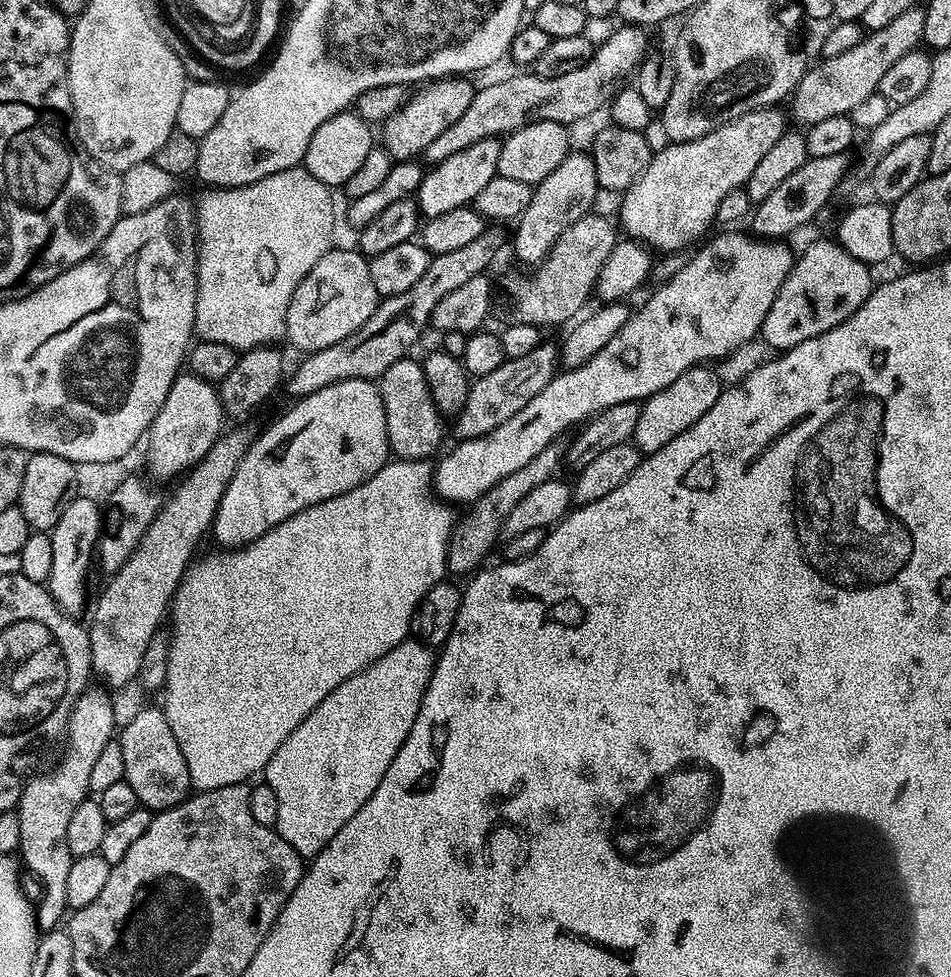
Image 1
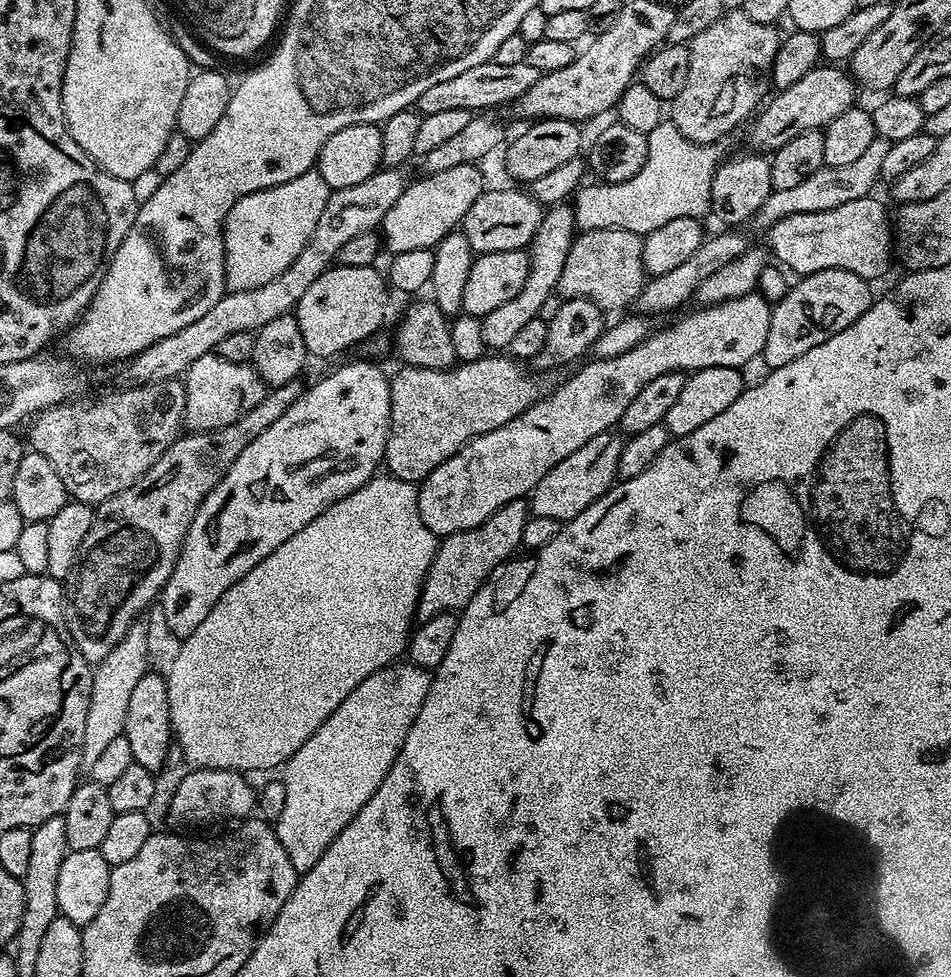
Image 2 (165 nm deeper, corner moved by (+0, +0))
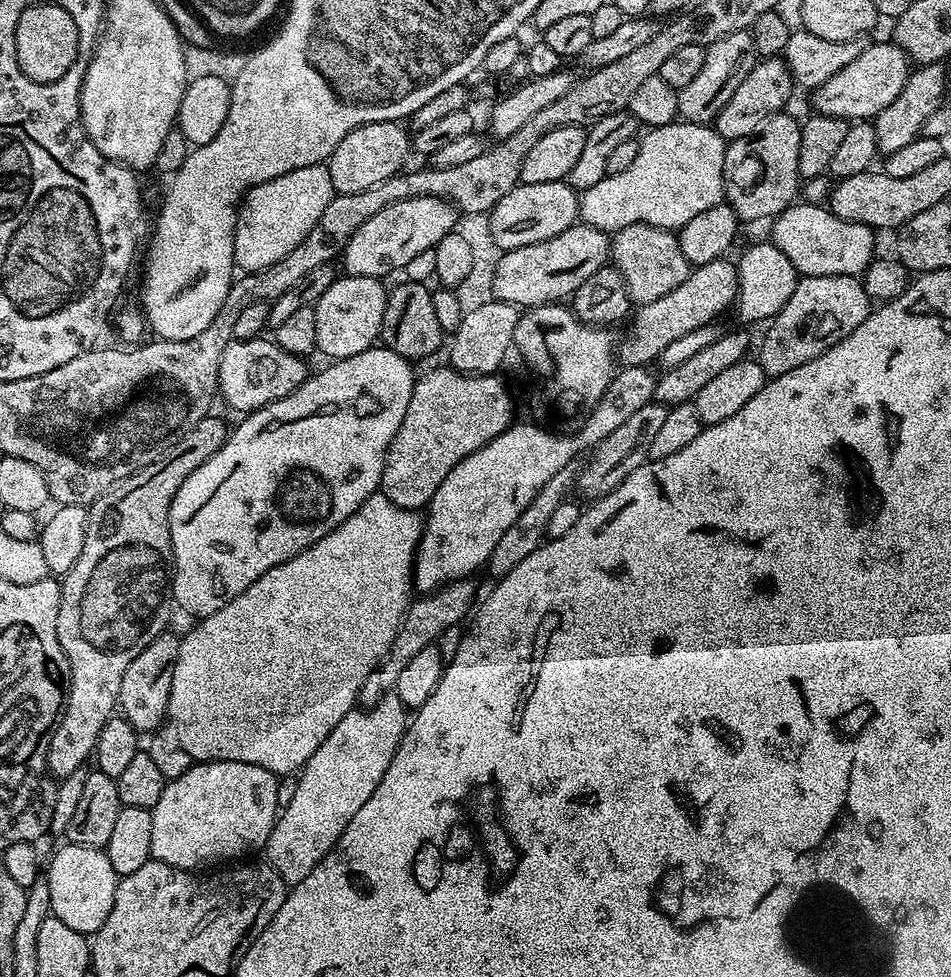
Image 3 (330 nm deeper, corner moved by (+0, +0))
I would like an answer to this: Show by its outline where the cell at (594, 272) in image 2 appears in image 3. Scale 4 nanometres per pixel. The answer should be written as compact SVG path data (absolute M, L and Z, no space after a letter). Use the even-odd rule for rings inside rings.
M635 224L621 228L611 237L611 242L611 263L623 274L633 305L658 302L658 298L670 294L670 290L678 290L678 286L686 282L693 270L686 254L682 254L680 237L675 231L649 224Z

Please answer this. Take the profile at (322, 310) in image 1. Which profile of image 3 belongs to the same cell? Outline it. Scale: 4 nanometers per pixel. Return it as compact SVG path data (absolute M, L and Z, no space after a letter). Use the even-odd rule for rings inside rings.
M341 275L318 298L314 305L314 327L318 338L316 347L325 352L332 360L350 358L354 354L362 354L367 348L373 347L380 340L382 314L386 314L388 292L384 288L385 281L374 276Z

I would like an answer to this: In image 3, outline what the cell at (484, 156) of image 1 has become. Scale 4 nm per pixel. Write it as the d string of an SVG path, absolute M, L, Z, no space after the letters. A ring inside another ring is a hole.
M433 196L406 198L378 210L374 218L366 218L344 247L343 271L349 276L374 276L388 278L395 270L403 270L422 250L430 250L453 232L458 217L457 209L448 200Z

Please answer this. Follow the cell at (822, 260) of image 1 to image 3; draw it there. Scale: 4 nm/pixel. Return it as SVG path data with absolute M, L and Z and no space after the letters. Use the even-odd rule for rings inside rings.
M800 276L794 294L782 306L778 315L767 325L768 333L760 344L758 359L765 377L781 376L794 366L818 358L830 346L834 346L850 330L862 326L868 317L870 301L864 289L863 279L854 276Z

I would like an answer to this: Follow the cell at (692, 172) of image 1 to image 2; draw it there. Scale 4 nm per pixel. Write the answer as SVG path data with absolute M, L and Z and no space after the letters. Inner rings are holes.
M817 66L814 70L810 70L810 74L798 78L794 86L779 89L775 93L776 97L769 104L767 101L755 113L756 125L752 128L751 147L760 154L774 153L782 146L786 146L790 138L794 138L797 134L806 134L806 130L815 128L822 130L830 122L834 122L838 114L853 107L857 103L858 85L845 69L843 72L840 68L843 67Z

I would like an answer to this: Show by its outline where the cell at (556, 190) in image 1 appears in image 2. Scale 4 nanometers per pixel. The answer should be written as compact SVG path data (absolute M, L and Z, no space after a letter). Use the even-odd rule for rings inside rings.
M567 203L549 207L544 213L542 222L528 245L528 277L526 286L518 290L518 295L510 298L498 310L490 310L490 314L479 317L482 328L482 341L488 350L507 350L510 342L519 334L524 323L537 319L540 311L548 304L548 299L559 289L562 278L562 266L566 266L566 258L570 254L570 246L578 229L571 207Z

